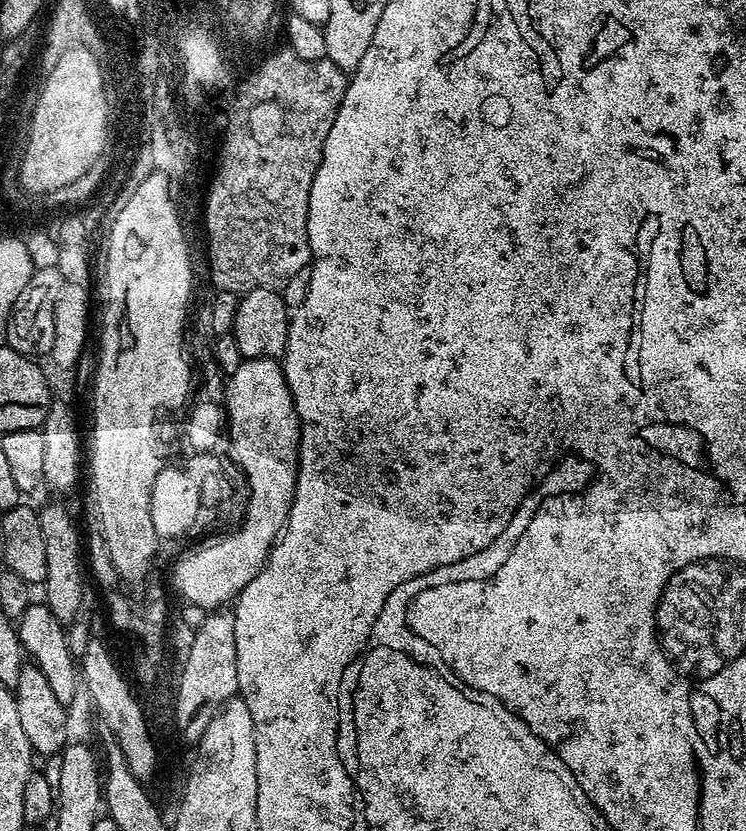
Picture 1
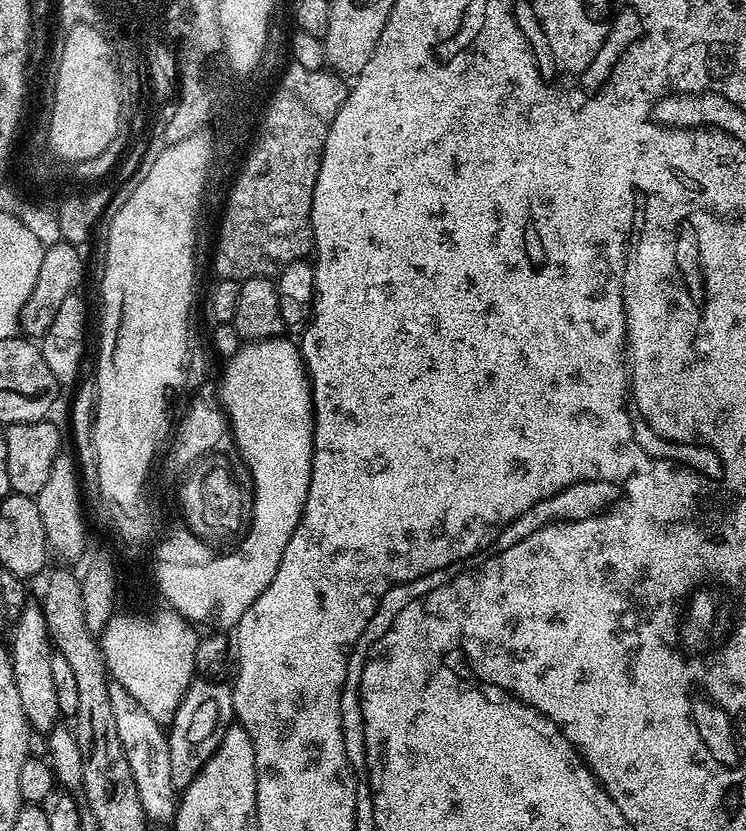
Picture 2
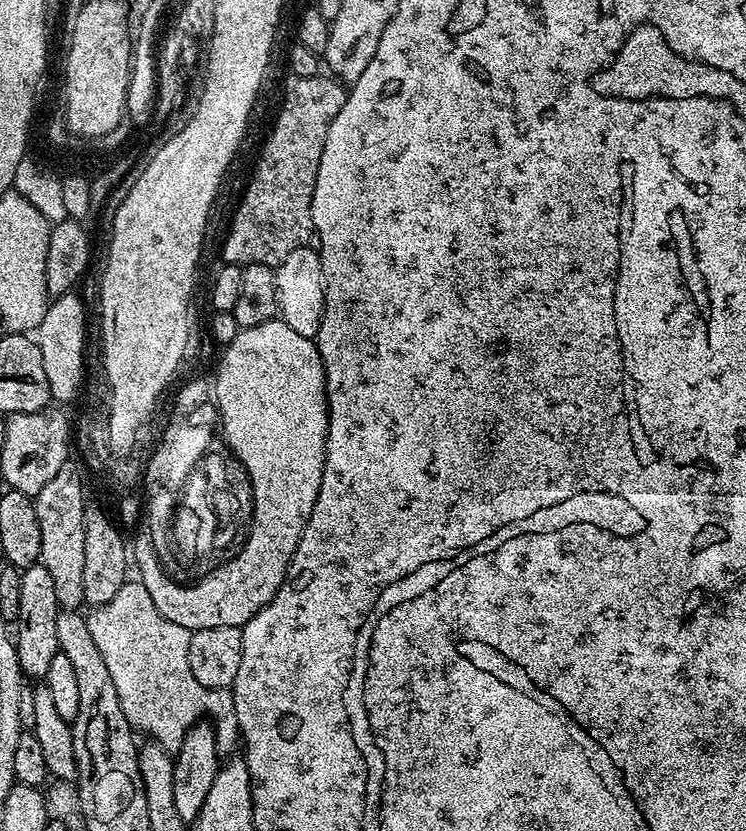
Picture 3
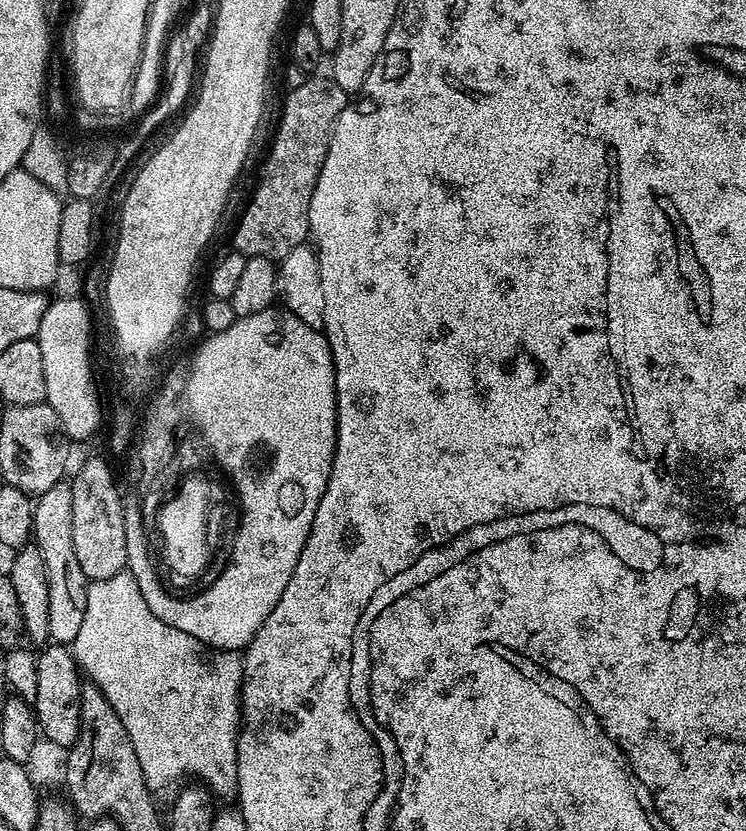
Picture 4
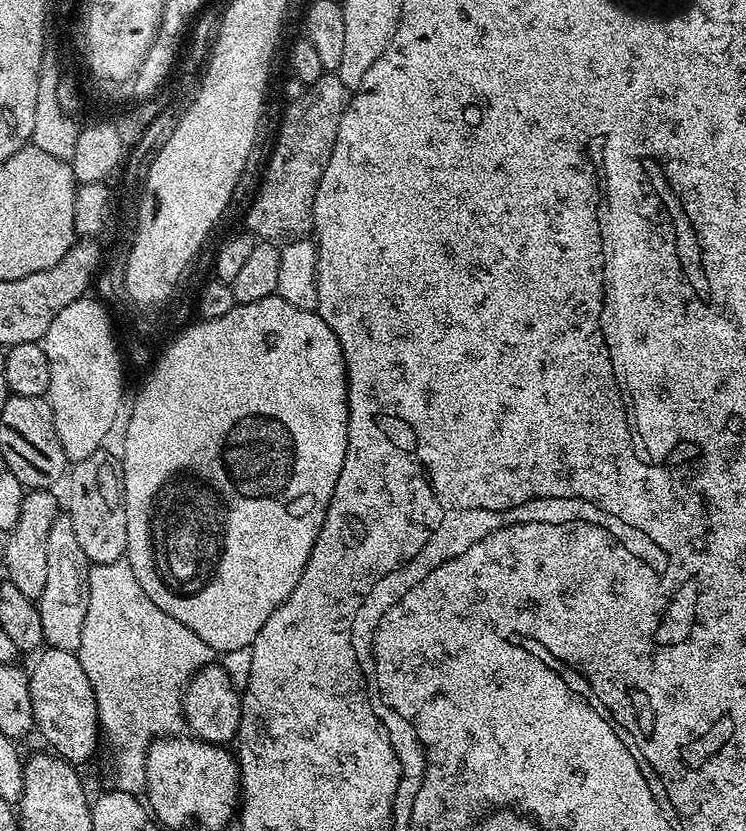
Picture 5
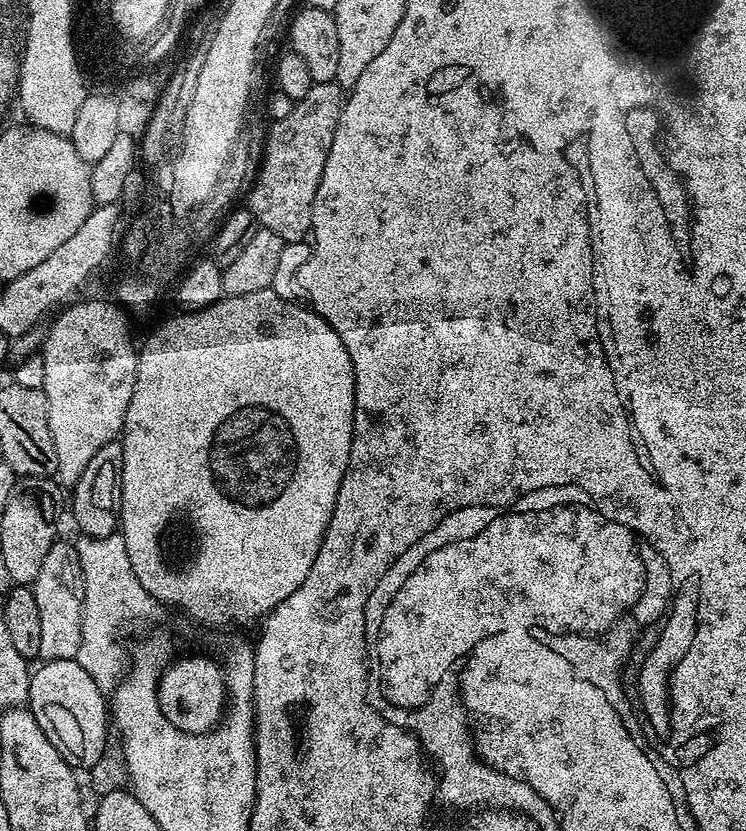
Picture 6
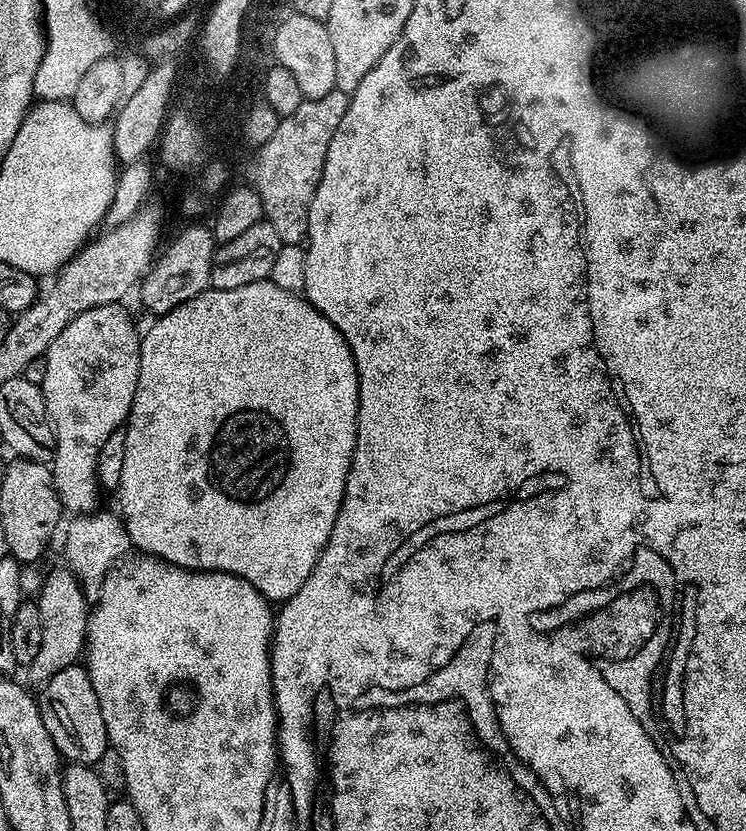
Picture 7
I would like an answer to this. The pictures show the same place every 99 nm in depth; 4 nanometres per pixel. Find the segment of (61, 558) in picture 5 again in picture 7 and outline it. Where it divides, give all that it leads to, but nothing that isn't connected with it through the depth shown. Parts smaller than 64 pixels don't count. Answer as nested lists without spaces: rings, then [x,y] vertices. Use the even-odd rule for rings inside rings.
[[[60,566],[45,578],[44,585],[40,588],[40,596],[35,597],[35,602],[42,614],[42,642],[38,646],[34,662],[26,666],[29,680],[27,683],[43,686],[50,682],[50,678],[54,678],[54,674],[58,674],[58,670],[66,670],[66,666],[81,659],[88,638],[90,601],[84,596],[83,586],[71,569]]]

